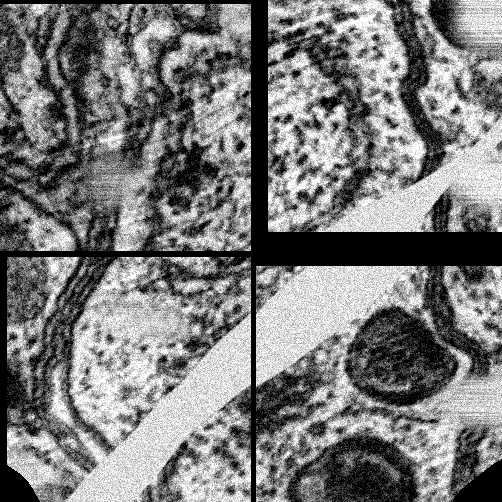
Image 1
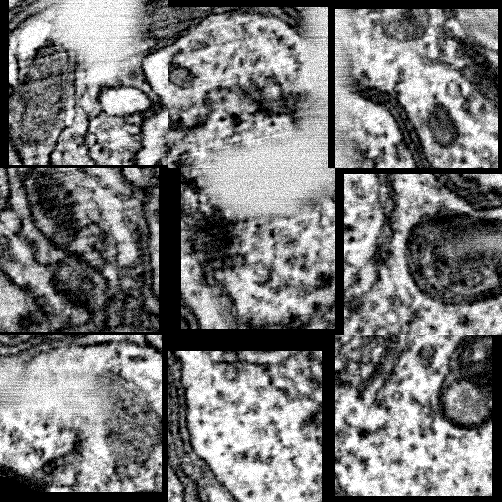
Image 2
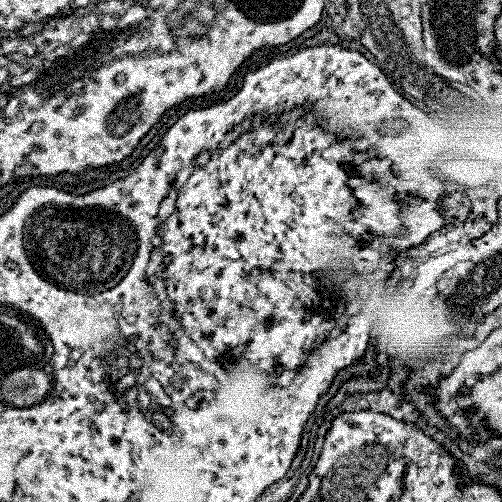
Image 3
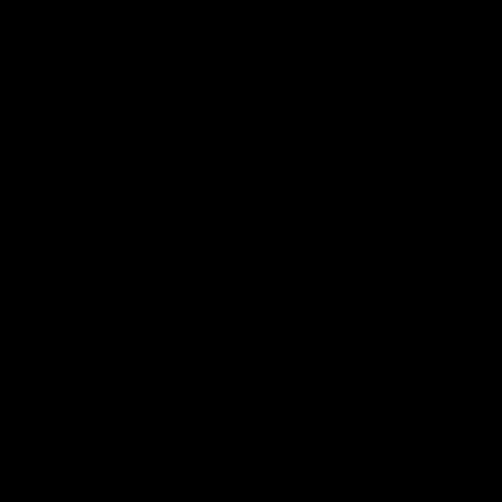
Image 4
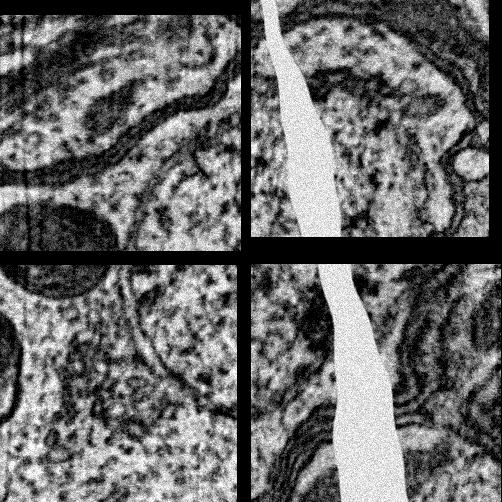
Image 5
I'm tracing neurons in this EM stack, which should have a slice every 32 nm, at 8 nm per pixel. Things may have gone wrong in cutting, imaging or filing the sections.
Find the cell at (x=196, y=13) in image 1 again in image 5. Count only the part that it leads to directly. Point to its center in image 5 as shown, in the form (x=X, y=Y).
(x=474, y=165)

